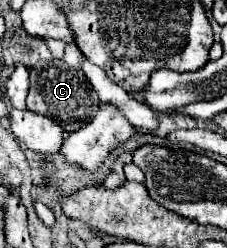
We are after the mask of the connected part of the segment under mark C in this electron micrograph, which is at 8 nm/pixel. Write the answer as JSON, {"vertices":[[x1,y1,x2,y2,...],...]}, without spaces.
{"vertices":[[41,59,31,67,27,109,55,119,63,131,73,133,93,119,93,115,99,109,99,97,83,71,71,69,61,59]]}

